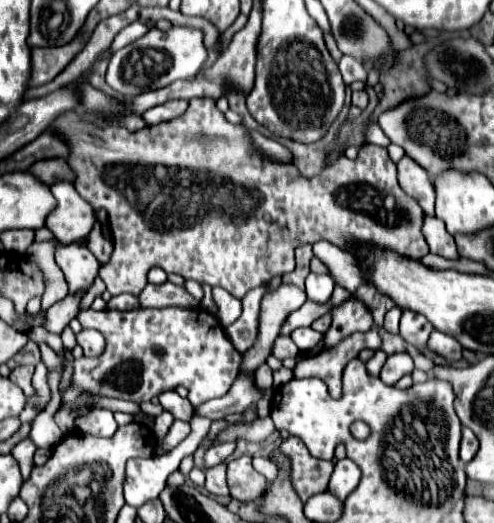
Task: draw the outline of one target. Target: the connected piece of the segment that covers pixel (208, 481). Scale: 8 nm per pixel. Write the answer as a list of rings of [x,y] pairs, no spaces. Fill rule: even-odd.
[[[221,463],[215,469],[209,469],[205,473],[205,487],[207,487],[207,491],[211,495],[229,495],[225,473],[227,473],[227,465],[225,463]]]

